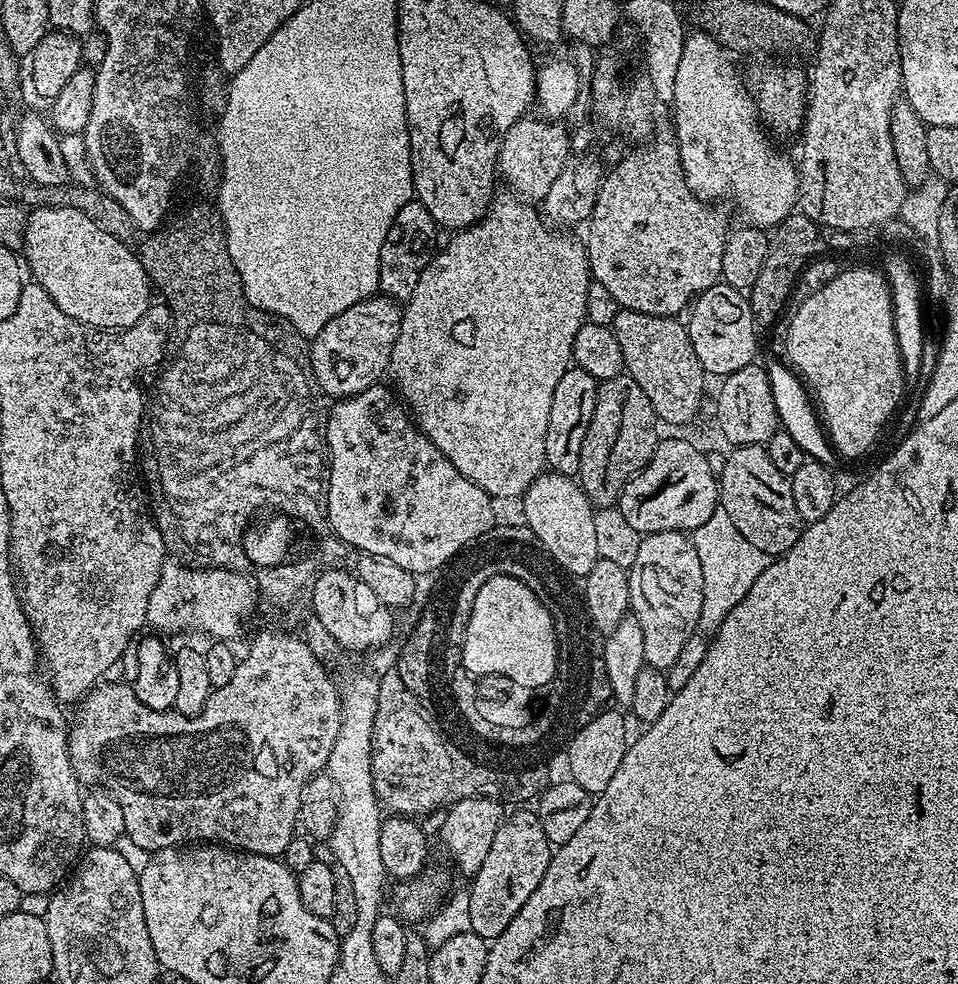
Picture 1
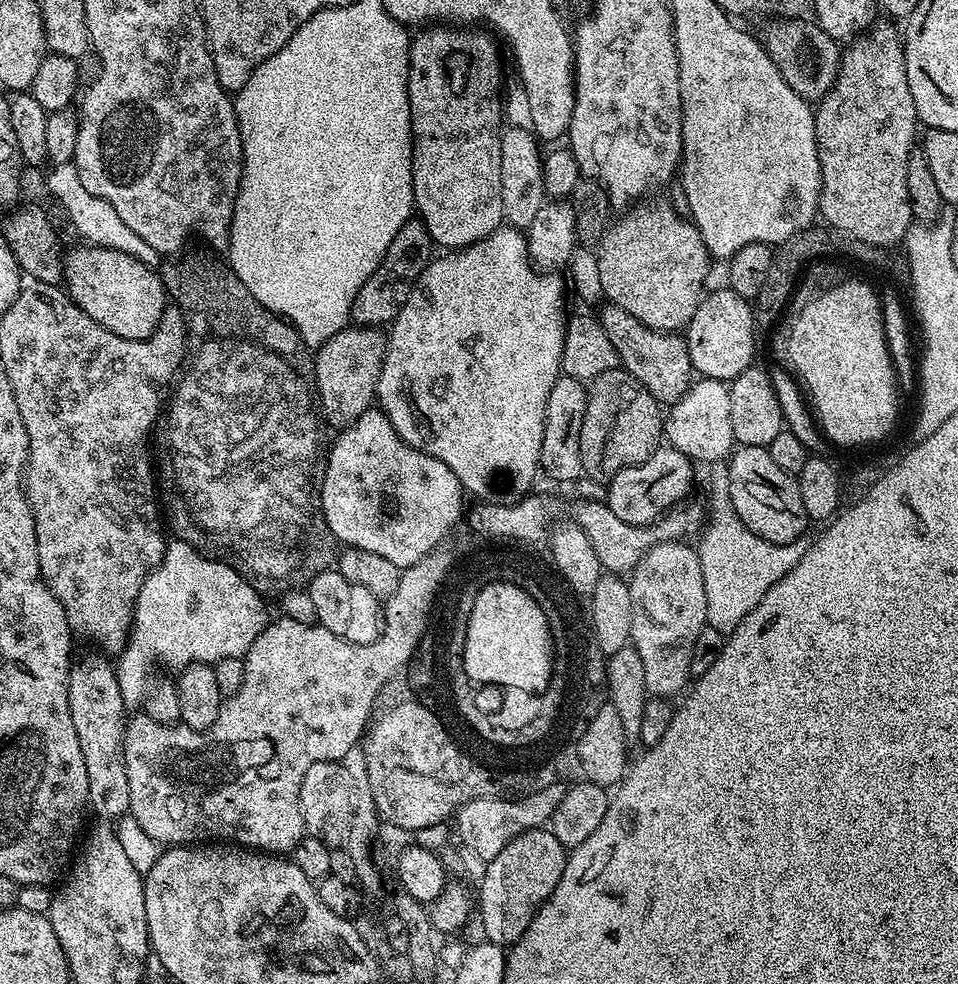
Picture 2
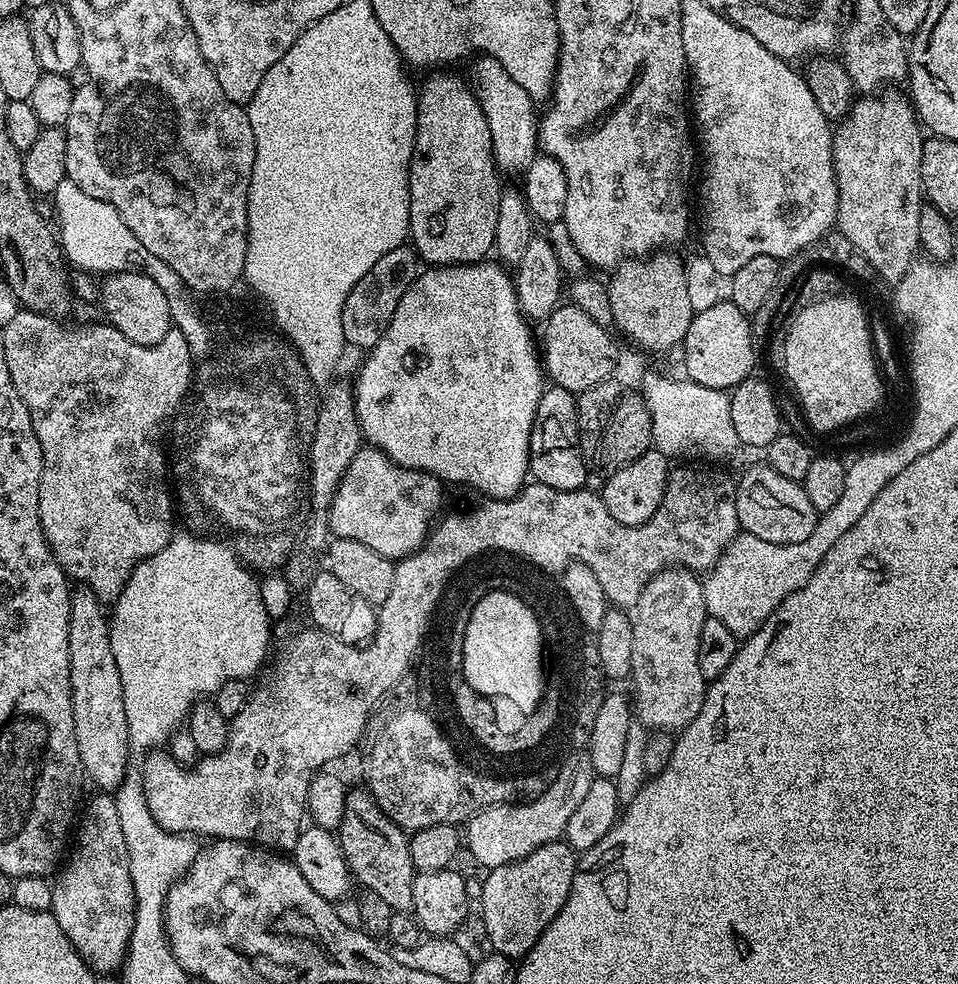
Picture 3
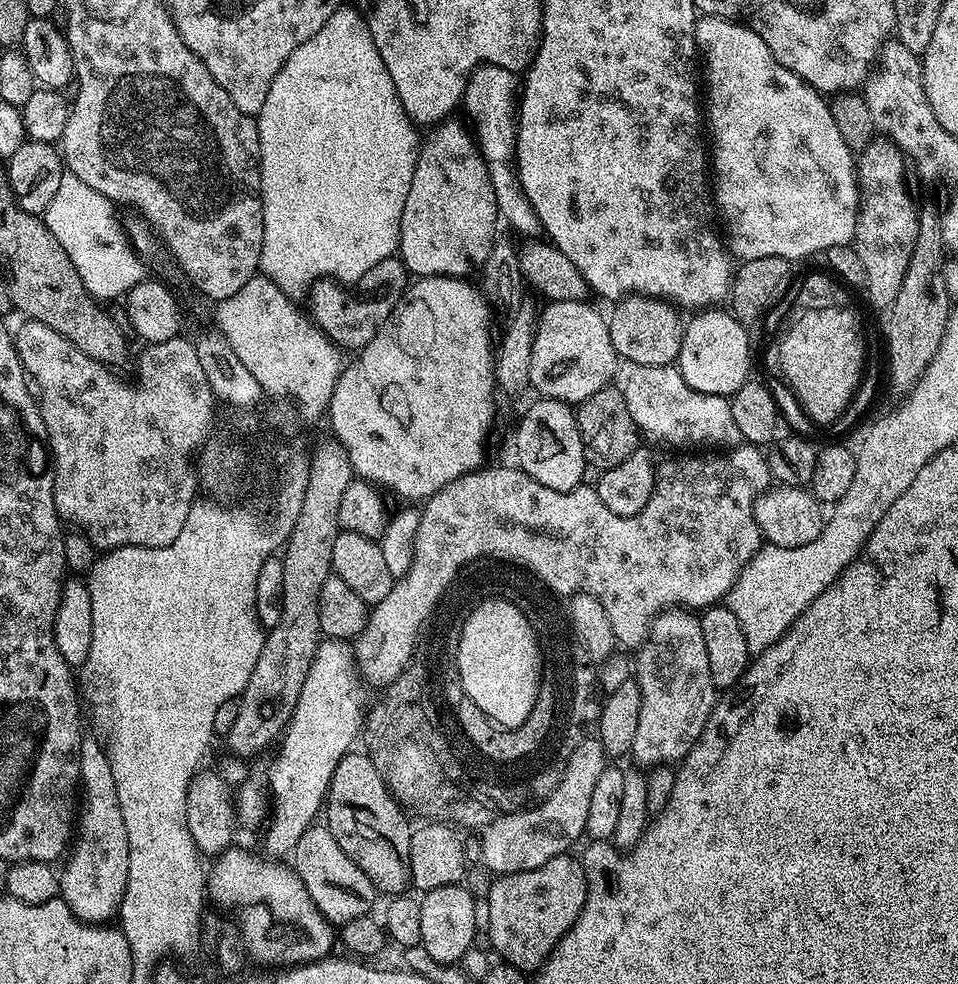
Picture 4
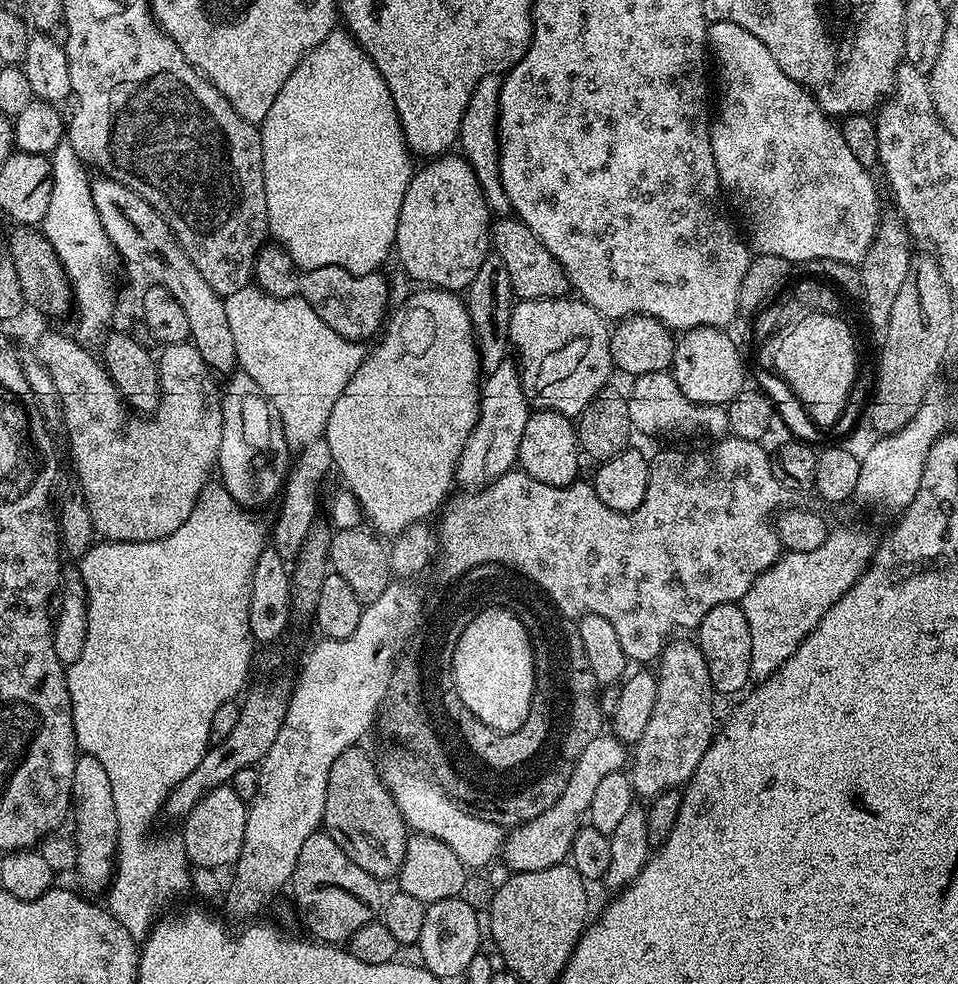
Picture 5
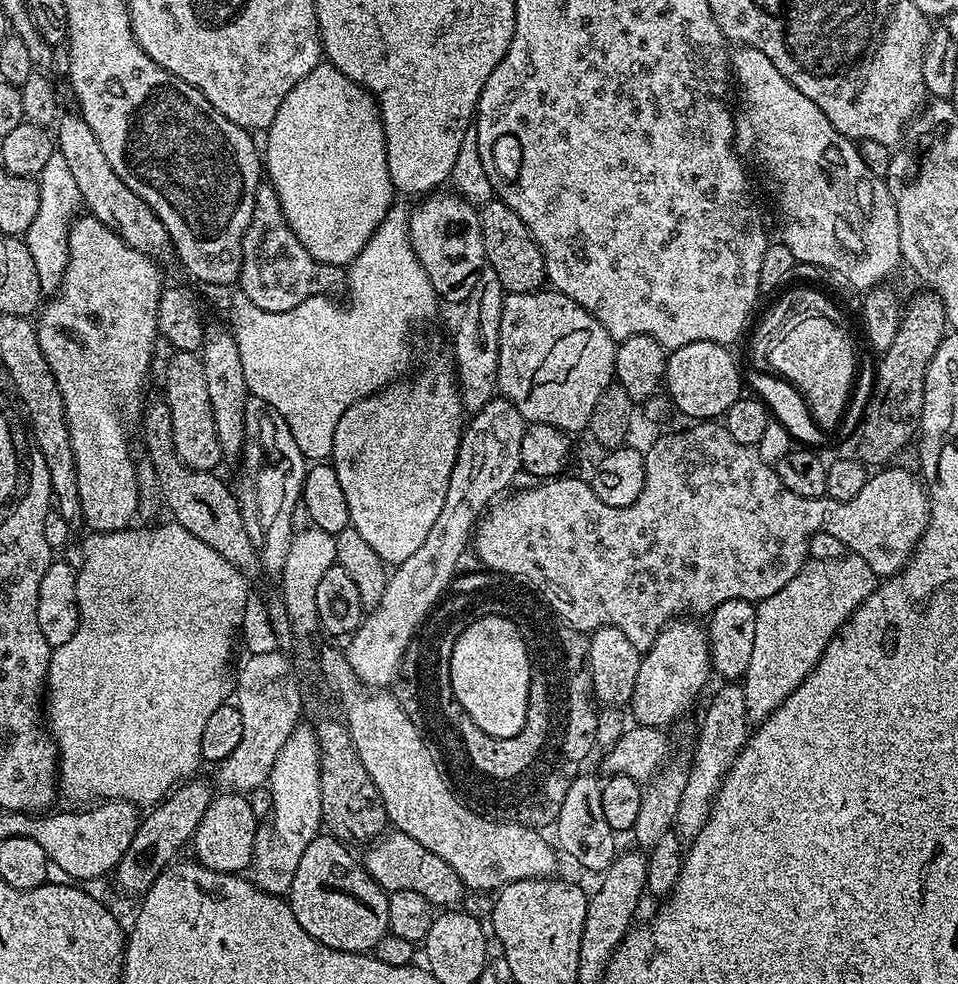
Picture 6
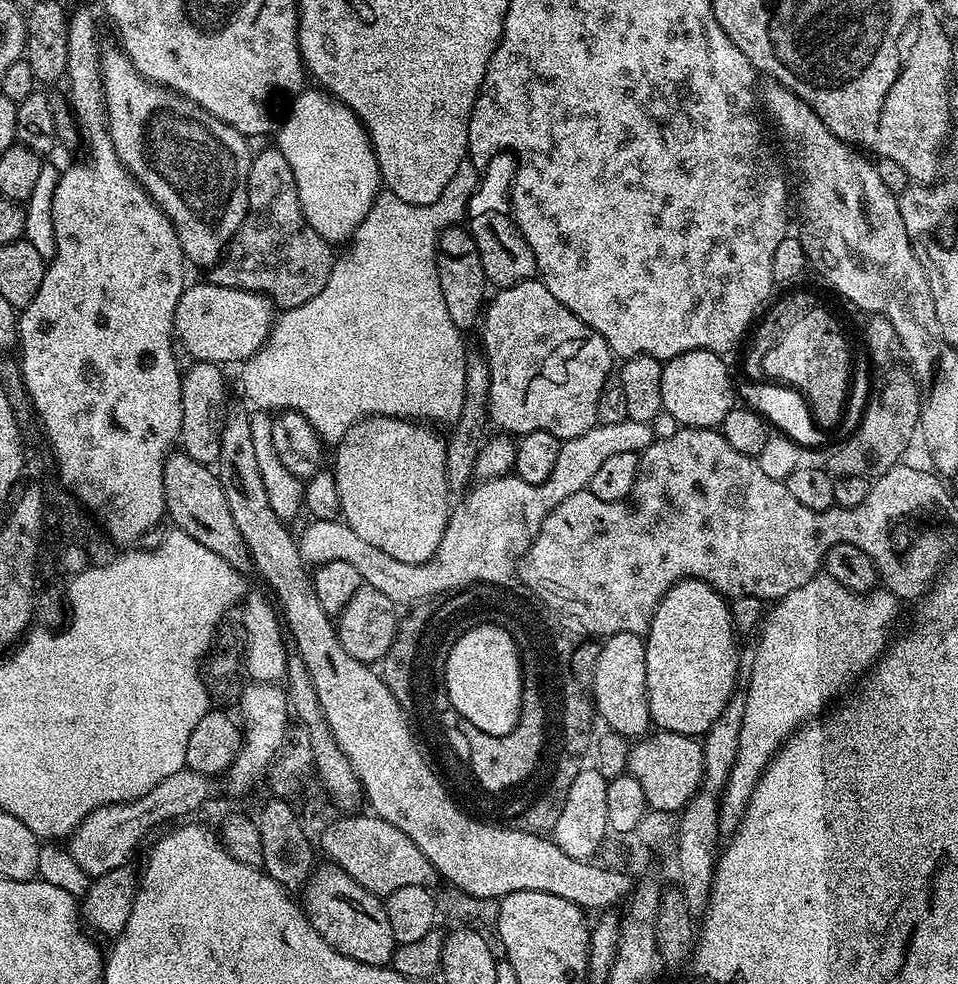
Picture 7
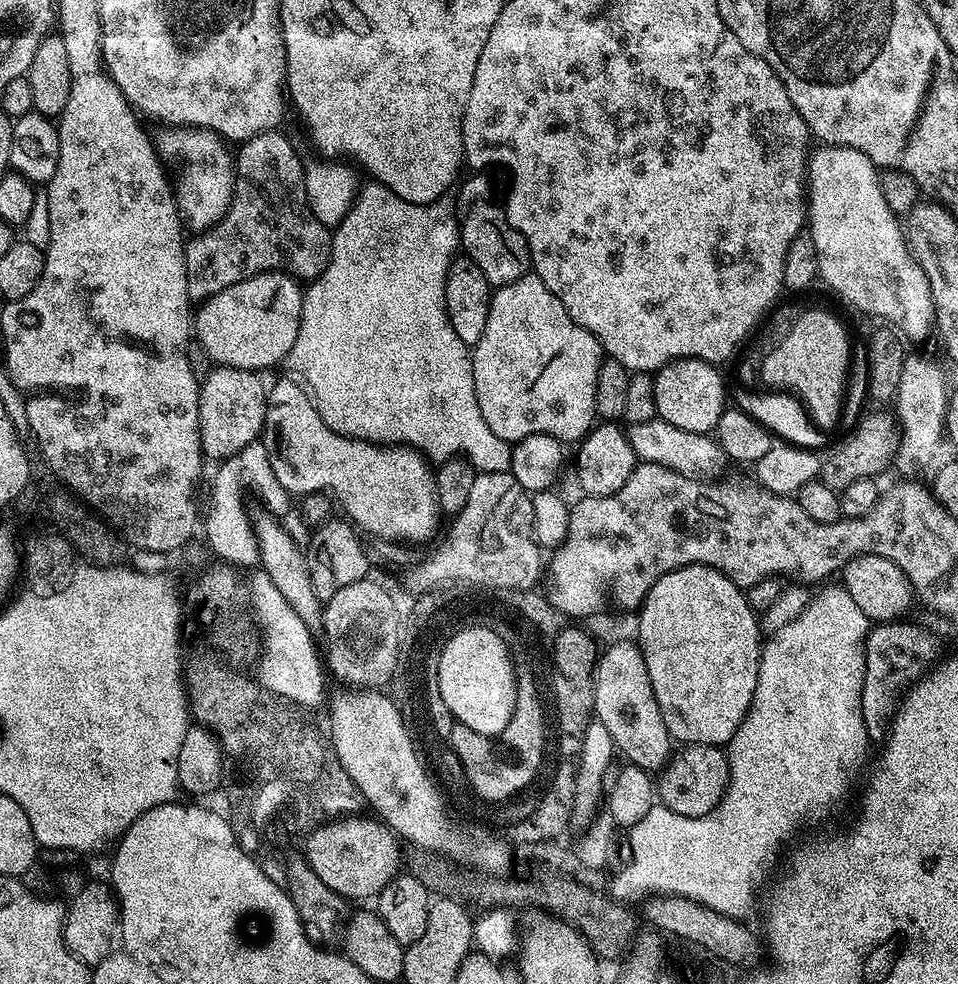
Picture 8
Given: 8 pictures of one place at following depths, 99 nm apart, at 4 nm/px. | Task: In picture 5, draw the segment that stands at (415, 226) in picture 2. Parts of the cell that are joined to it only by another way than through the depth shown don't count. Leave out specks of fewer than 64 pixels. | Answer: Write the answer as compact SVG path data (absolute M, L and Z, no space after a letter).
M265 246L256 255L254 284L274 298L297 296L305 300L314 314L318 314L318 318L322 318L322 322L334 330L334 334L340 334L347 340L366 342L370 336L375 337L381 331L390 312L388 280L380 275L379 271L375 271L365 276L349 276L338 266L299 272L279 247Z

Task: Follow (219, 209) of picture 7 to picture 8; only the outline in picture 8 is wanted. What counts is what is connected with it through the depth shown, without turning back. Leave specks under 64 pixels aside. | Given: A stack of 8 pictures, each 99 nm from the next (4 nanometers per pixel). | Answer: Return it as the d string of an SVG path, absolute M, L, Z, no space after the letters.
M164 126L160 130L154 136L154 149L156 155L170 169L170 180L174 185L181 221L193 233L207 232L226 215L228 207L232 205L232 191L236 185L233 153L228 153L229 145L224 137L208 128Z

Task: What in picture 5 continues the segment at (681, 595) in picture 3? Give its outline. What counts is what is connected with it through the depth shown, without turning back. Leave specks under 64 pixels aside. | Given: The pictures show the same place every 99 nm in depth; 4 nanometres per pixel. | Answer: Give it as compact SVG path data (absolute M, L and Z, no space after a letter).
M669 639L660 651L654 714L650 714L642 738L634 745L634 763L630 768L632 790L644 802L651 802L664 792L683 789L694 770L698 770L698 762L702 762L702 754L706 754L714 735L710 670L706 670L699 644L691 639L676 639Z

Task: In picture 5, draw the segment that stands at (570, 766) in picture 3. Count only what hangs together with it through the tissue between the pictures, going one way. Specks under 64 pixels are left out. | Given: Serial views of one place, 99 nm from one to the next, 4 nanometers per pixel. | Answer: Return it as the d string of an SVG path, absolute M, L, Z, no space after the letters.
M601 734L591 739L573 766L570 782L566 790L562 790L562 798L558 798L558 802L554 802L538 818L519 824L515 830L507 833L502 849L502 860L509 864L509 869L512 872L533 872L565 863L569 859L574 838L581 831L580 820L582 824L587 817L588 807L594 798L596 788L602 783L602 778L606 778L606 774L621 771L629 760L629 749L617 736Z

